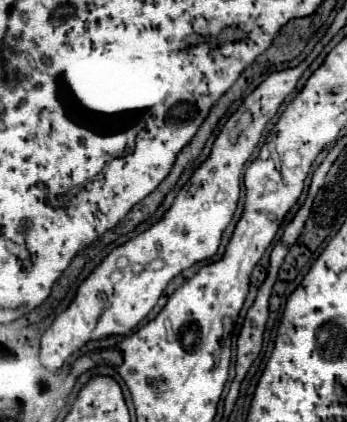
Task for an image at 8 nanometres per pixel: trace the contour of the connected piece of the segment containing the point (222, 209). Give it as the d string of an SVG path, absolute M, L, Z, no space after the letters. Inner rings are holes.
M310 59L302 61L300 65L296 65L292 69L282 69L282 71L270 73L242 101L240 109L228 119L228 123L218 133L218 137L216 137L216 141L212 145L210 157L190 175L188 183L182 187L182 191L178 191L172 207L164 213L164 217L158 223L152 223L144 233L140 233L134 239L126 241L124 245L112 249L110 255L104 257L104 261L84 279L84 283L80 283L74 301L54 319L54 323L42 335L40 361L42 361L44 367L48 367L50 371L58 371L64 365L64 361L74 351L78 351L86 341L104 339L108 335L126 335L126 333L130 333L152 311L152 307L160 299L160 295L166 289L166 285L178 273L182 273L184 269L192 267L194 263L200 263L200 261L212 257L218 251L218 245L220 245L220 239L222 239L222 231L232 221L236 205L238 205L238 199L240 199L240 173L242 173L242 167L250 159L252 151L256 149L266 123L276 115L276 111L282 105L282 101L286 99L286 95L290 95L294 91L300 75L308 69L308 65L310 65Z

